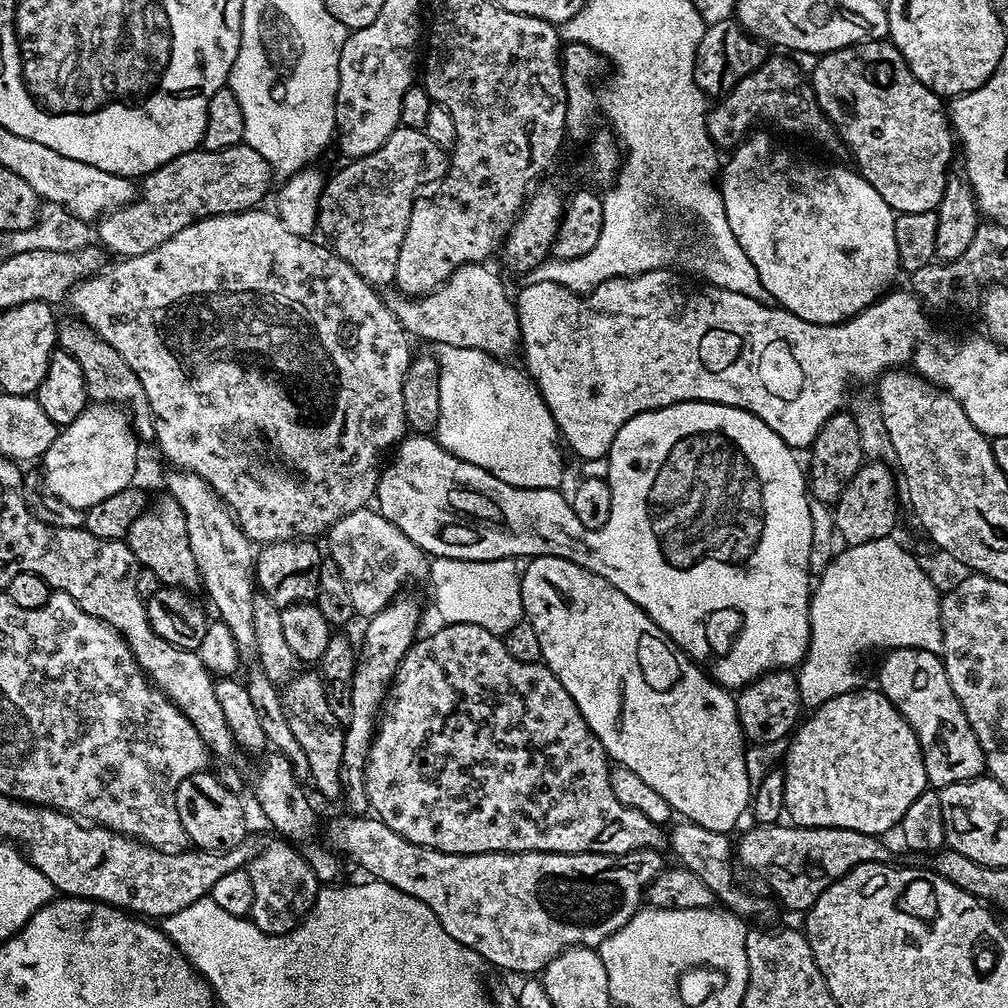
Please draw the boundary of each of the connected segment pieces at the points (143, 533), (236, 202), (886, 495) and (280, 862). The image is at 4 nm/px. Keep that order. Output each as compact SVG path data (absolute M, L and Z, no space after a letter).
M161 494L156 501L153 499L128 528L126 543L134 554L137 565L154 570L161 585L182 588L189 594L201 587L198 562L194 562L194 550L190 550L186 516L182 514L182 508L174 497Z
M243 142L217 152L187 152L143 177L135 200L100 217L99 243L116 258L146 254L193 220L255 209L272 180L274 173L266 158Z
M866 462L854 474L850 486L842 492L842 498L836 500L834 505L834 519L836 521L836 532L845 541L845 545L865 544L871 540L882 540L893 535L896 528L896 488L898 492L898 480L893 469L889 465L881 462Z
M273 839L248 861L246 871L252 891L250 919L258 926L258 930L271 936L281 936L296 927L308 915L316 901L318 883L301 853L288 840Z

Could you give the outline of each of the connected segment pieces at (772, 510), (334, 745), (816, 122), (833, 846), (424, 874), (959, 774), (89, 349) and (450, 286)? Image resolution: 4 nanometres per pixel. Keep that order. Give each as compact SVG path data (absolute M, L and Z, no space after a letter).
M687 400L674 406L653 408L650 412L640 412L614 438L608 455L608 475L610 486L610 518L606 526L598 530L580 534L577 540L567 544L564 540L556 540L552 533L552 496L551 488L519 488L510 486L494 474L482 470L482 466L474 466L444 449L439 440L428 434L408 434L395 449L392 461L380 473L380 481L374 497L375 507L385 518L414 546L418 546L429 557L458 558L459 560L511 560L513 558L531 558L533 556L557 556L566 558L594 574L598 574L610 586L622 590L630 602L640 607L689 658L701 665L705 672L729 690L741 690L754 683L760 676L773 669L795 669L800 666L808 650L810 638L810 606L813 577L810 575L808 563L814 551L812 543L812 523L810 522L810 488L806 483L806 472L800 469L796 461L797 453L766 422L762 422L754 414L741 408L725 404L707 404L701 400Z
M315 671L304 672L292 677L283 685L282 697L286 718L290 722L290 734L298 742L308 767L306 775L312 784L325 796L332 800L341 795L340 770L342 768L342 750L344 749L344 728L342 721L330 714L330 706L326 706L326 690L323 679Z
M776 56L765 59L759 70L751 72L720 104L707 113L708 137L717 149L731 149L757 127L756 119L764 124L777 124L784 132L808 131L820 144L837 143L838 132L818 106L811 83L788 60Z
M777 822L752 826L741 838L740 844L738 840L734 856L741 869L749 868L754 875L761 876L768 883L767 891L778 904L780 899L782 907L804 914L814 906L814 902L833 880L841 880L863 864L885 863L889 856L884 842L879 836L862 834L858 830L797 828Z
M344 814L341 820L329 822L324 836L332 852L340 854L344 851L375 879L430 906L442 930L446 930L454 942L477 952L485 965L493 964L504 972L528 972L524 974L543 973L544 967L565 948L599 949L606 937L626 926L632 915L640 911L649 884L666 867L666 861L655 848L639 848L621 856L601 852L450 854L418 846L402 838L402 834L394 834L390 826L372 814Z
M893 648L885 651L883 656L878 690L900 711L902 718L906 718L906 722L919 738L929 785L939 790L951 784L974 780L977 776L985 775L984 751L954 690L950 690L950 678L946 678L943 659L937 653L927 652L921 648Z
M68 318L58 328L58 344L63 351L69 352L82 366L82 374L86 378L89 397L102 404L114 404L125 409L132 422L132 431L141 441L156 439L156 418L150 410L150 402L146 398L146 390L142 390L142 382L138 382L138 374L126 366L126 358L110 346L110 342L102 340L97 332L79 318Z
M484 264L459 265L447 282L429 292L427 296L409 298L403 294L388 296L388 309L396 316L396 321L404 328L409 337L429 340L432 346L462 346L470 350L482 350L497 358L508 358L512 351L520 348L520 327L516 318L516 305L513 297L508 296L504 284Z

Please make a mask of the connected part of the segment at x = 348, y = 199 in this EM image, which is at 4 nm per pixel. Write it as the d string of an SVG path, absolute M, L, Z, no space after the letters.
M395 128L390 138L386 138L386 142L382 142L382 146L374 150L374 154L355 157L351 162L345 163L348 165L341 172L327 177L324 192L320 195L320 209L316 215L319 231L324 231L323 239L363 280L373 286L391 285L396 279L398 250L406 234L410 210L418 200L416 191L423 184L435 185L443 180L444 175L448 173L449 163L449 153L440 148L438 142L431 140L423 128Z

